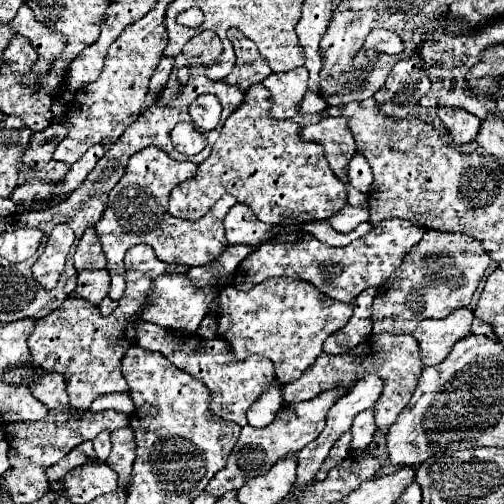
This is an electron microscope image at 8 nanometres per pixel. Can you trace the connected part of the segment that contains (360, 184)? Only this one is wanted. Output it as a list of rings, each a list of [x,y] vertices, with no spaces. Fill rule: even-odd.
[[[356,153],[350,163],[348,163],[348,179],[350,179],[350,185],[358,191],[368,191],[370,183],[372,183],[372,171],[370,171],[370,165],[368,161],[364,159],[364,155]]]

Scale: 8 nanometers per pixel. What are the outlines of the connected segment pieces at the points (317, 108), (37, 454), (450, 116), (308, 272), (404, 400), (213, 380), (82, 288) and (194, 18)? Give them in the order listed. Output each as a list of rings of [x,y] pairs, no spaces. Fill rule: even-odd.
[[[306,91],[306,95],[304,95],[304,99],[300,101],[300,113],[310,113],[310,115],[314,115],[314,113],[322,113],[326,109],[326,103],[324,103],[324,99],[318,95],[318,93],[314,93],[314,91]]]
[[[24,363],[18,364],[16,367],[8,367],[8,371],[4,371],[4,381],[9,384],[30,384],[32,383],[32,395],[46,403],[48,405],[48,415],[46,419],[36,422],[16,421],[12,423],[6,423],[4,425],[4,431],[8,437],[12,437],[12,443],[10,443],[10,451],[8,451],[8,459],[10,459],[10,469],[2,475],[2,483],[6,485],[6,491],[8,495],[12,497],[14,503],[32,503],[36,499],[40,499],[42,495],[46,495],[50,491],[50,485],[48,485],[48,479],[46,479],[46,469],[54,463],[58,463],[68,451],[72,451],[76,445],[84,443],[84,441],[92,441],[96,439],[96,435],[100,431],[114,431],[118,427],[124,427],[128,425],[128,415],[126,413],[118,413],[118,411],[98,411],[98,413],[92,413],[92,411],[76,411],[70,401],[68,401],[68,393],[66,393],[66,387],[64,387],[64,375],[62,373],[54,373],[54,371],[46,371],[44,375],[40,375],[40,379],[36,379],[36,384],[30,381],[30,377],[23,368]]]
[[[438,107],[438,117],[446,125],[450,137],[454,139],[456,145],[464,145],[472,141],[478,135],[480,129],[480,119],[466,109],[460,107]]]
[[[398,219],[380,223],[368,235],[352,241],[346,247],[330,247],[304,231],[276,235],[268,239],[268,243],[262,243],[238,265],[234,283],[238,289],[250,289],[270,277],[292,277],[312,283],[330,299],[352,303],[364,289],[380,287],[400,267],[404,255],[420,243],[424,233],[424,227],[416,227],[406,219]]]
[[[388,333],[370,335],[362,345],[358,345],[350,353],[344,353],[344,355],[320,353],[300,379],[284,385],[284,401],[286,403],[306,401],[326,389],[334,389],[336,385],[352,389],[352,385],[358,379],[362,379],[366,373],[376,373],[384,379],[384,391],[382,391],[378,403],[374,405],[374,415],[376,415],[378,429],[388,431],[388,427],[396,421],[398,413],[408,405],[422,369],[424,369],[424,365],[422,365],[420,353],[418,353],[418,343],[412,335],[388,335]]]
[[[148,321],[138,323],[138,345],[144,349],[152,349],[162,353],[174,367],[188,371],[192,377],[200,379],[208,391],[212,393],[210,411],[226,421],[234,421],[244,427],[248,407],[260,397],[264,387],[274,377],[274,363],[262,355],[250,355],[248,359],[232,359],[232,351],[228,351],[228,343],[224,339],[200,339],[198,335],[184,335],[182,331],[168,331],[164,327],[152,325]]]
[[[106,269],[80,271],[78,273],[78,287],[76,287],[74,295],[98,305],[108,295],[108,287],[110,287],[110,275]]]
[[[188,9],[178,15],[178,23],[186,25],[186,27],[198,27],[202,21],[204,21],[204,15],[200,9]]]

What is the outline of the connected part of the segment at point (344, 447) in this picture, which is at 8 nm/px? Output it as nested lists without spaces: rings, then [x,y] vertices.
[[[346,431],[336,443],[334,443],[334,447],[332,447],[332,451],[328,453],[328,457],[326,457],[326,461],[322,463],[322,467],[320,467],[320,471],[316,473],[316,479],[324,479],[326,475],[328,475],[328,471],[332,469],[332,467],[336,467],[346,455],[348,455],[348,451],[350,451],[350,431]]]

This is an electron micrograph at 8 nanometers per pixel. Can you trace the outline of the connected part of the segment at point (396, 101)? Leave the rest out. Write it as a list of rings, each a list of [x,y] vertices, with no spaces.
[[[418,51],[414,57],[398,61],[388,75],[386,85],[374,95],[382,111],[394,119],[402,119],[414,111],[418,101],[428,93],[430,79],[422,73]]]

